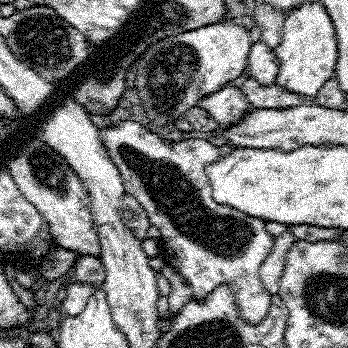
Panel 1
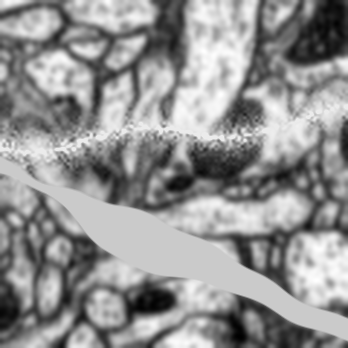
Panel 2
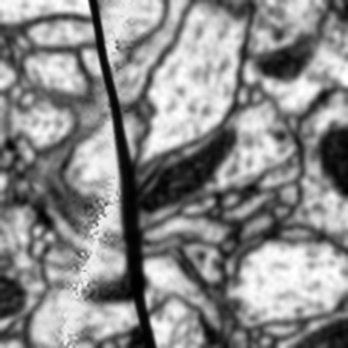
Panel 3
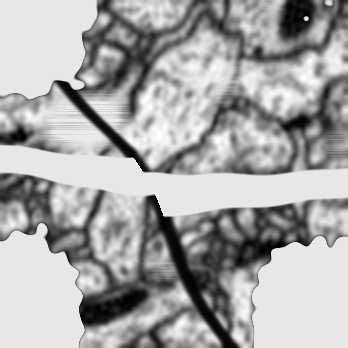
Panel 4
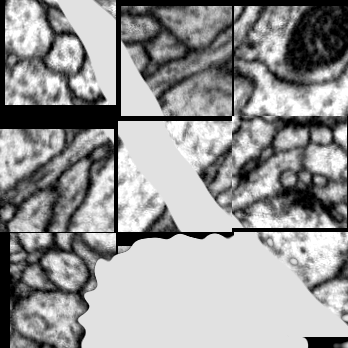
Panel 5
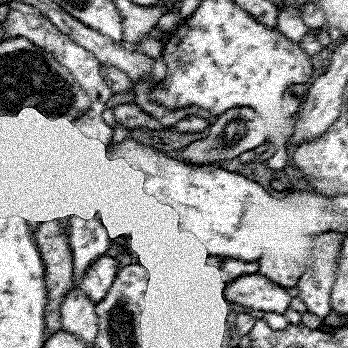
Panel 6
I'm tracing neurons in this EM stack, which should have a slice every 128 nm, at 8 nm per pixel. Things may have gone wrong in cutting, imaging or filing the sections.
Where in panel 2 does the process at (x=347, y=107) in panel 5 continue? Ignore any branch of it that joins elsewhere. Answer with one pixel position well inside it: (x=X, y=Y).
(x=329, y=39)

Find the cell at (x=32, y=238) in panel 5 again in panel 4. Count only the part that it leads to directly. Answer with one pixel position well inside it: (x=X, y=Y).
(x=72, y=200)

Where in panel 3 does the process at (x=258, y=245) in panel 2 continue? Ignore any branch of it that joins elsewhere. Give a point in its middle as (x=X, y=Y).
(x=209, y=261)

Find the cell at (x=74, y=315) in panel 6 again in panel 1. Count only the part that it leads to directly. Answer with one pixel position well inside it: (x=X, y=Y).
(x=262, y=64)

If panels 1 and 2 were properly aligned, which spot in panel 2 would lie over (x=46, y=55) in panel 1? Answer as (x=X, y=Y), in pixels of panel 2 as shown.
(x=16, y=308)

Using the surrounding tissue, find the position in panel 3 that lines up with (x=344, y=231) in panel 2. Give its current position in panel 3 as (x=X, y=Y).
(x=323, y=240)

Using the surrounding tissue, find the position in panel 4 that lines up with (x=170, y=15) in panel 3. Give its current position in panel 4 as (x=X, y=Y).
(x=175, y=7)

